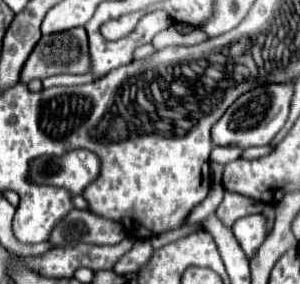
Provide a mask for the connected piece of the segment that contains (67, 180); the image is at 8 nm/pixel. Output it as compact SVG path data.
M71 150L63 156L39 156L29 162L29 180L81 194L99 176L99 158L89 150Z

